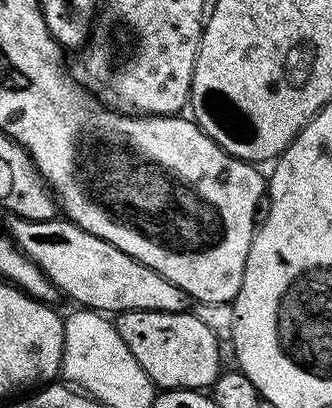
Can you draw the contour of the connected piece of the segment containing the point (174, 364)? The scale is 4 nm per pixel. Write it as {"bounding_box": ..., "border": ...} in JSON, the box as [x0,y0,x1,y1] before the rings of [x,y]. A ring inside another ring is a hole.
{"bounding_box":[113,310,221,390],"border":[[[191,310],[181,312],[120,312],[113,323],[125,346],[141,362],[145,374],[160,389],[190,388],[207,390],[221,371],[219,340],[215,332]]]}

